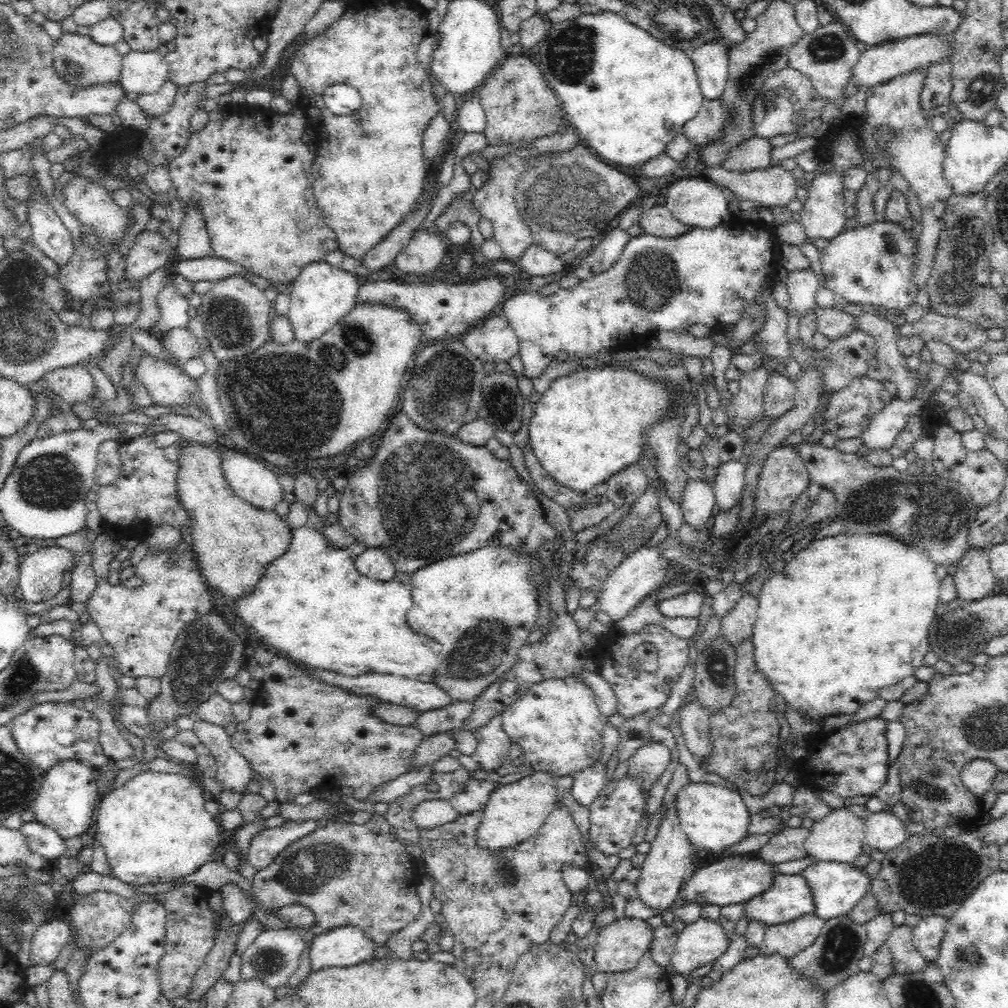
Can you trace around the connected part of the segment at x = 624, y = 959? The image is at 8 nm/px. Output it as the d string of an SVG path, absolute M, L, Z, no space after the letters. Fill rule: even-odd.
M622 917L608 924L597 936L594 965L600 973L634 968L650 951L653 929L644 920Z

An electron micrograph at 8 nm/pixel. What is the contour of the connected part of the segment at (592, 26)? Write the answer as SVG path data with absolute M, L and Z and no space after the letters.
M602 11L589 15L581 13L572 20L568 19L552 24L548 34L537 45L538 56L540 56L540 72L542 72L544 80L548 81L548 84L556 91L556 95L560 97L561 108L565 112L567 120L570 120L573 130L579 135L581 142L608 164L640 166L643 162L660 156L665 152L667 144L674 140L674 136L683 134L684 124L698 114L705 100L698 84L696 67L686 52L656 40L656 37L652 37L648 31L636 28L632 22L626 22L626 19L619 17L614 12Z

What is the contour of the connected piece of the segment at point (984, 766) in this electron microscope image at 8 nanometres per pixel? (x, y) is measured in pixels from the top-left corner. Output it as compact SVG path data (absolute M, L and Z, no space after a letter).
M976 759L964 765L960 778L966 789L980 798L992 787L998 773L999 770L992 761Z

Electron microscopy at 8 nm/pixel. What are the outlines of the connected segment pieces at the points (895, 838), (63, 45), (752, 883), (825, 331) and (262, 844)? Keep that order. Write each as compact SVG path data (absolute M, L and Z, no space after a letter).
M874 812L865 819L864 842L870 848L888 852L906 840L905 824L891 812Z
M63 32L60 38L55 40L52 67L66 83L78 88L86 88L93 84L118 83L122 59L123 56L116 51L114 45L96 44L90 35Z
M733 854L701 868L694 869L684 880L680 888L680 898L685 898L685 903L696 902L700 906L718 904L718 906L730 906L730 904L742 904L752 900L754 896L766 892L772 886L772 880L776 876L774 865L762 859L746 858L746 854Z
M816 304L812 309L817 333L826 336L831 342L857 330L856 316L844 313L836 306L821 308Z
M287 821L280 827L268 828L256 833L250 841L250 846L248 846L248 862L256 871L266 868L289 844L296 842L301 836L306 836L308 833L318 829L319 821Z

